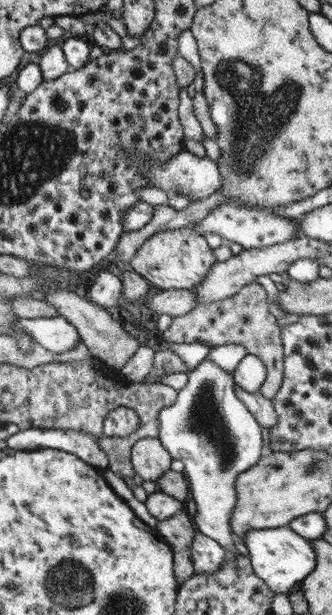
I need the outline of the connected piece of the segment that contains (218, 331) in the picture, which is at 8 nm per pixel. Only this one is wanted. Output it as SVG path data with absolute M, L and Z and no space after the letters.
M256 282L245 285L237 294L211 304L199 304L187 315L173 318L171 326L163 333L167 342L173 344L201 343L213 348L219 345L241 345L249 355L255 355L266 367L266 380L261 392L272 400L277 395L283 379L283 345L281 328L268 309L267 293Z

